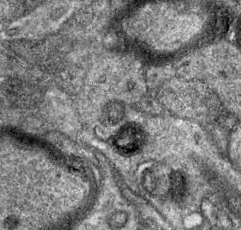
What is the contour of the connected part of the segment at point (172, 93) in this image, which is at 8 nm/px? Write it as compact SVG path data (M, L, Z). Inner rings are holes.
M176 75L150 93L169 113L202 126L216 123L223 111L218 96L203 80L185 80Z

